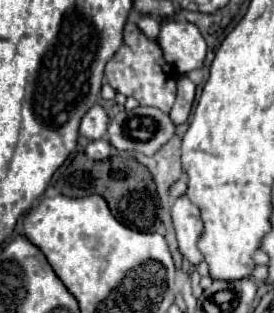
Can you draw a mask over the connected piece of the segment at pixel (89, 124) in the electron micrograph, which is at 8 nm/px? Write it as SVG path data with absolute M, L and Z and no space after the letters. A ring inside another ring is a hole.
M93 106L81 120L81 136L85 136L87 140L95 140L95 138L103 138L103 134L107 132L109 126L109 116L101 106Z

